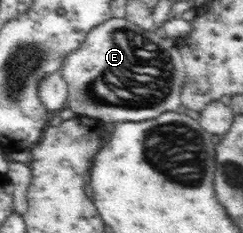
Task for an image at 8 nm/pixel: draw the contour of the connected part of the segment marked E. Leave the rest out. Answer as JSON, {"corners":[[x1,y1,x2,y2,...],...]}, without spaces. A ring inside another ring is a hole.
{"corners":[[109,17,91,29,81,46,62,58,58,73,67,83,66,107,76,114,100,121,146,121,167,111,181,111,180,92,186,79,181,49,171,37,159,37,154,31,133,24,127,17]]}

